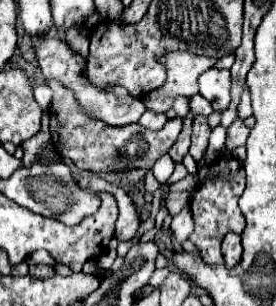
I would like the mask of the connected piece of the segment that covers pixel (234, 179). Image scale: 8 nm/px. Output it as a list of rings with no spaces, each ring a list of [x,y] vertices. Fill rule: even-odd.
[[[219,155],[213,161],[209,177],[203,183],[199,183],[199,187],[197,187],[197,195],[191,201],[195,231],[189,237],[189,241],[193,241],[199,247],[201,257],[207,265],[223,265],[225,259],[221,253],[221,241],[223,241],[225,233],[229,233],[229,231],[243,233],[243,229],[245,229],[245,217],[237,207],[237,201],[243,195],[243,189],[245,189],[243,163],[235,157],[223,157],[223,155]]]

